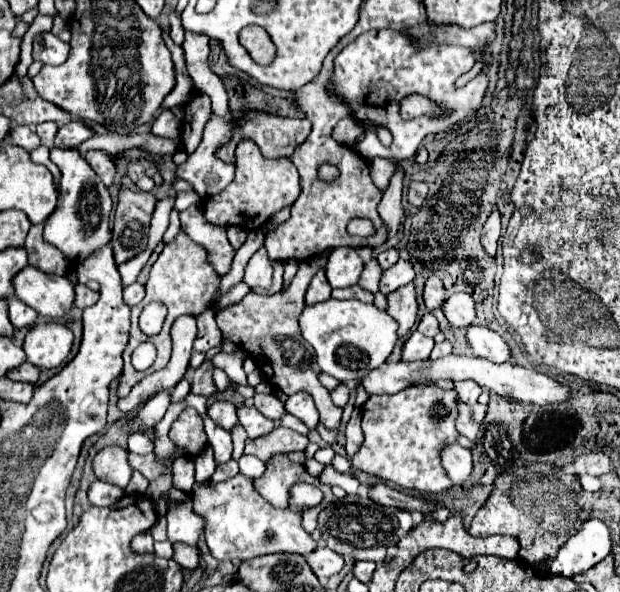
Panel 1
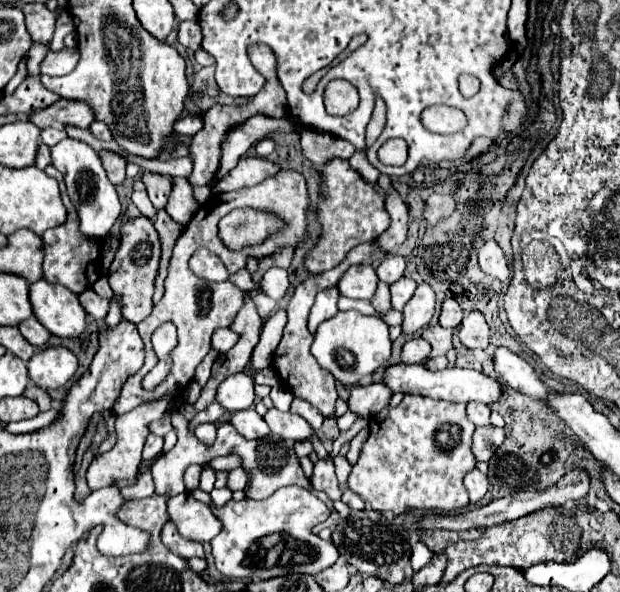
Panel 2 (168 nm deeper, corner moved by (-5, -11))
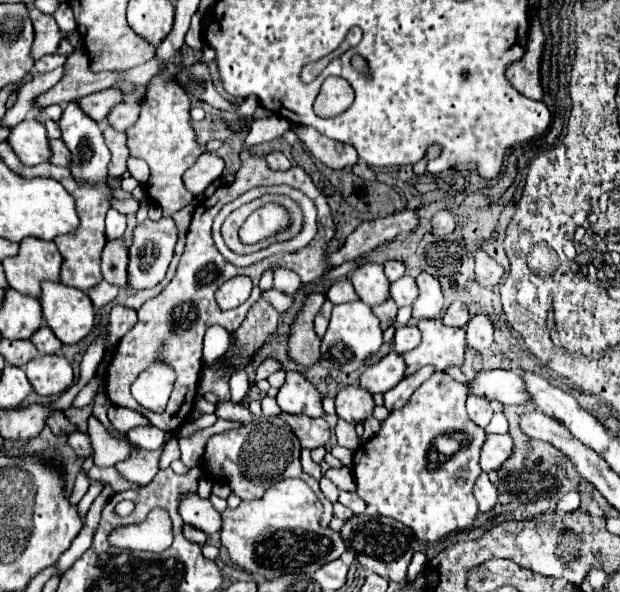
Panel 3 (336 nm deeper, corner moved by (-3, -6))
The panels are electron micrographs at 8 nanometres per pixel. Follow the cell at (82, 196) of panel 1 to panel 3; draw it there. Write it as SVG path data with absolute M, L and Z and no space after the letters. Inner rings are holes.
M68 102L68 106L64 108L62 112L62 118L60 118L60 130L62 130L62 140L66 142L68 150L72 152L72 162L70 162L70 172L74 174L74 178L78 182L106 182L108 180L108 162L110 162L110 150L104 142L104 134L100 130L100 126L88 118L78 102Z

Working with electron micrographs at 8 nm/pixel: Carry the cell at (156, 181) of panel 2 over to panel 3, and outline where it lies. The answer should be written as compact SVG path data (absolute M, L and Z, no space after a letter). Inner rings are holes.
M128 158L128 172L132 178L136 178L140 184L144 184L148 180L148 164L144 160L138 158Z

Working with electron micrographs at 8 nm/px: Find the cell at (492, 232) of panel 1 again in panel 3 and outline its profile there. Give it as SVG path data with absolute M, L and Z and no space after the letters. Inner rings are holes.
M484 250L476 252L476 282L480 286L496 286L502 274L504 274L502 266L494 262Z

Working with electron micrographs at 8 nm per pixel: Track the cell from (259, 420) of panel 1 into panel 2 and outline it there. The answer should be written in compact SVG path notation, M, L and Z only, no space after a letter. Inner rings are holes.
M246 409L246 411L234 413L232 425L246 439L264 439L264 437L270 435L270 429L268 429L266 421L254 409Z

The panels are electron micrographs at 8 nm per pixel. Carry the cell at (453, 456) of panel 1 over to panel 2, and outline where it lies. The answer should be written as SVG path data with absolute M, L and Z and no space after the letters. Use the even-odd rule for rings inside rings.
M478 469L474 471L468 471L466 473L466 479L464 479L464 487L470 495L470 503L476 503L484 497L484 493L488 491L488 479L484 473L480 473Z

